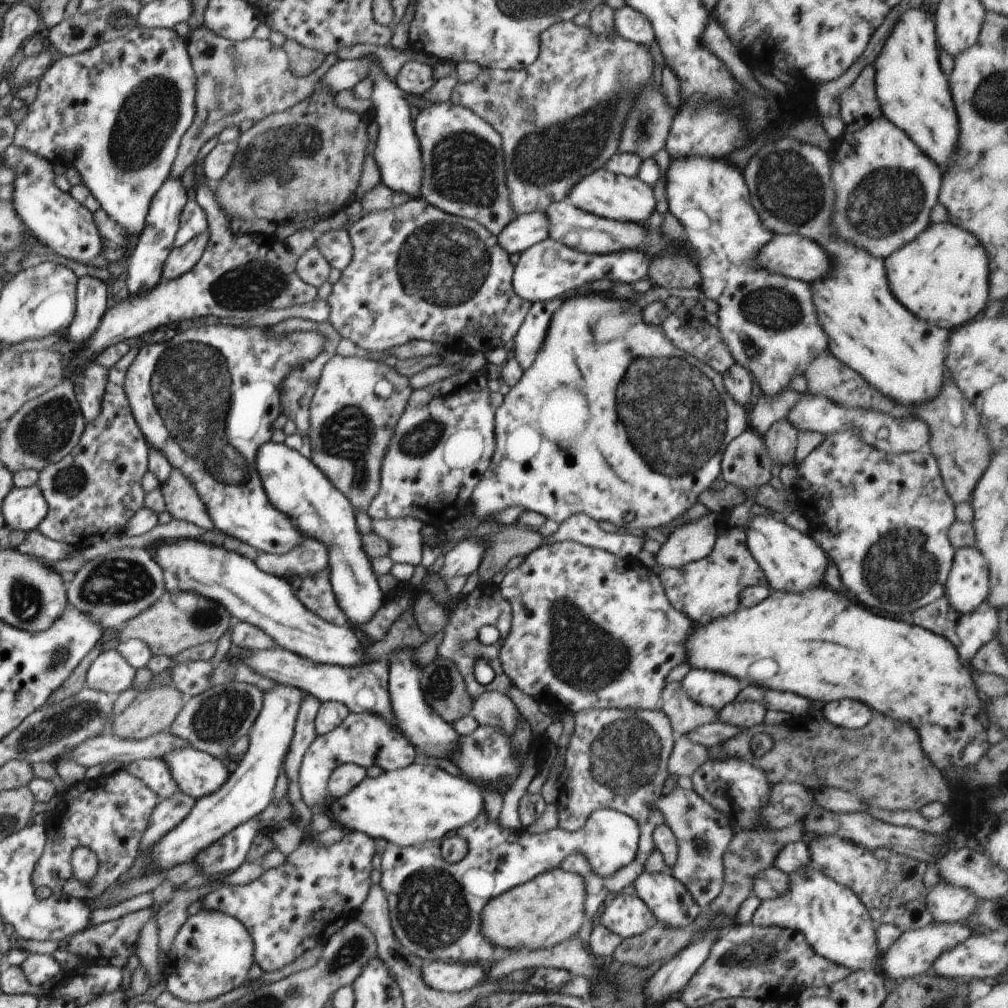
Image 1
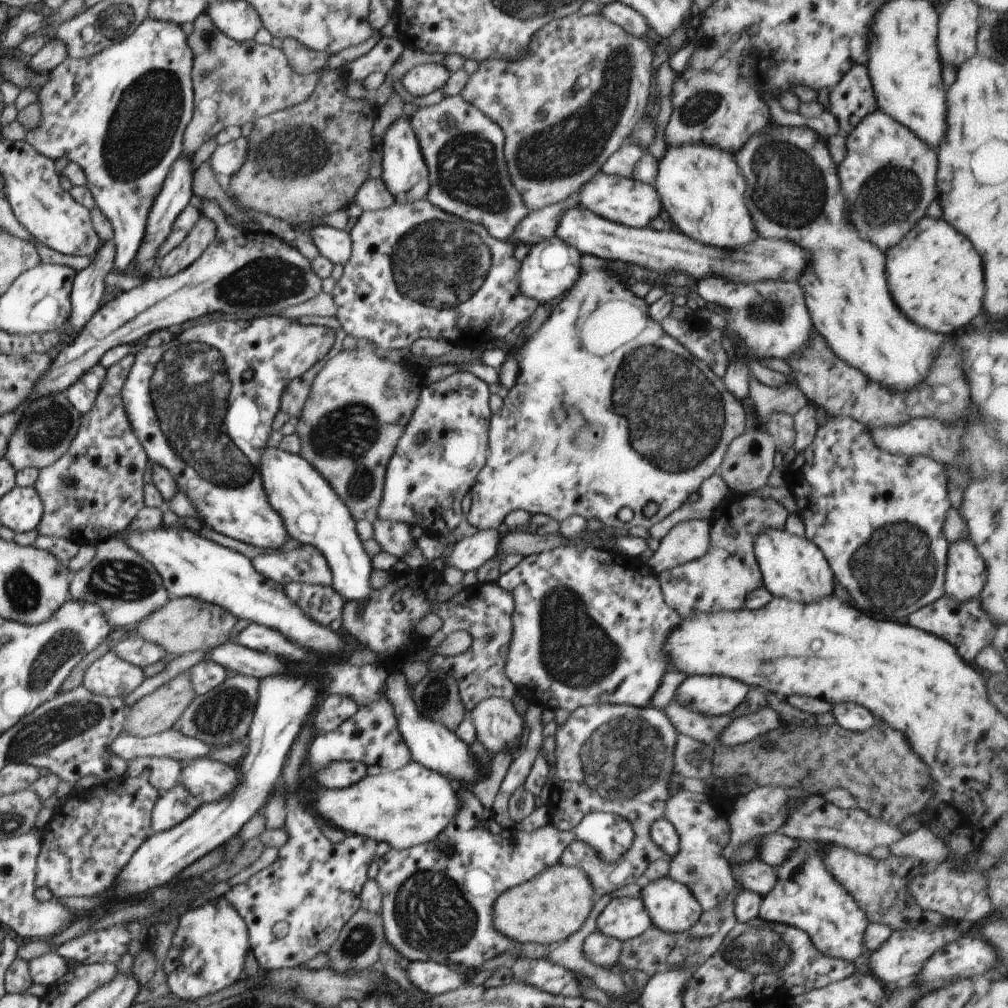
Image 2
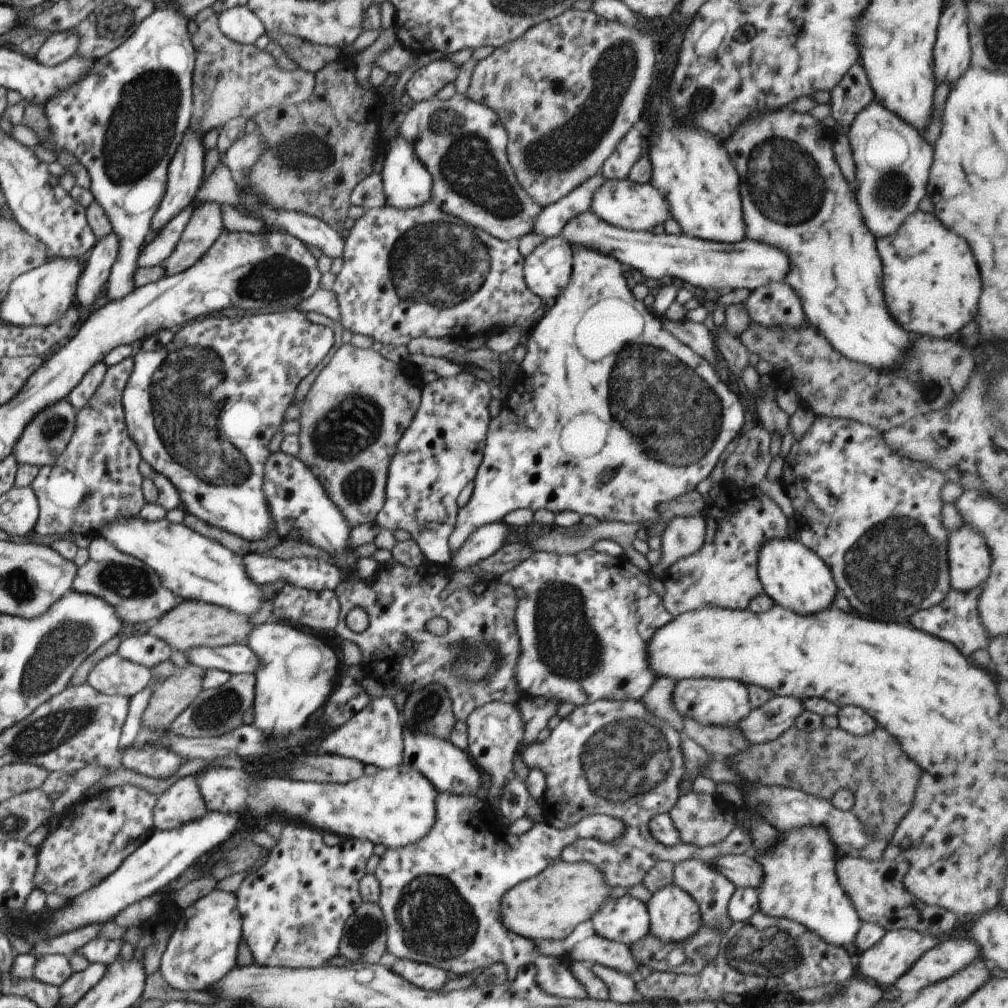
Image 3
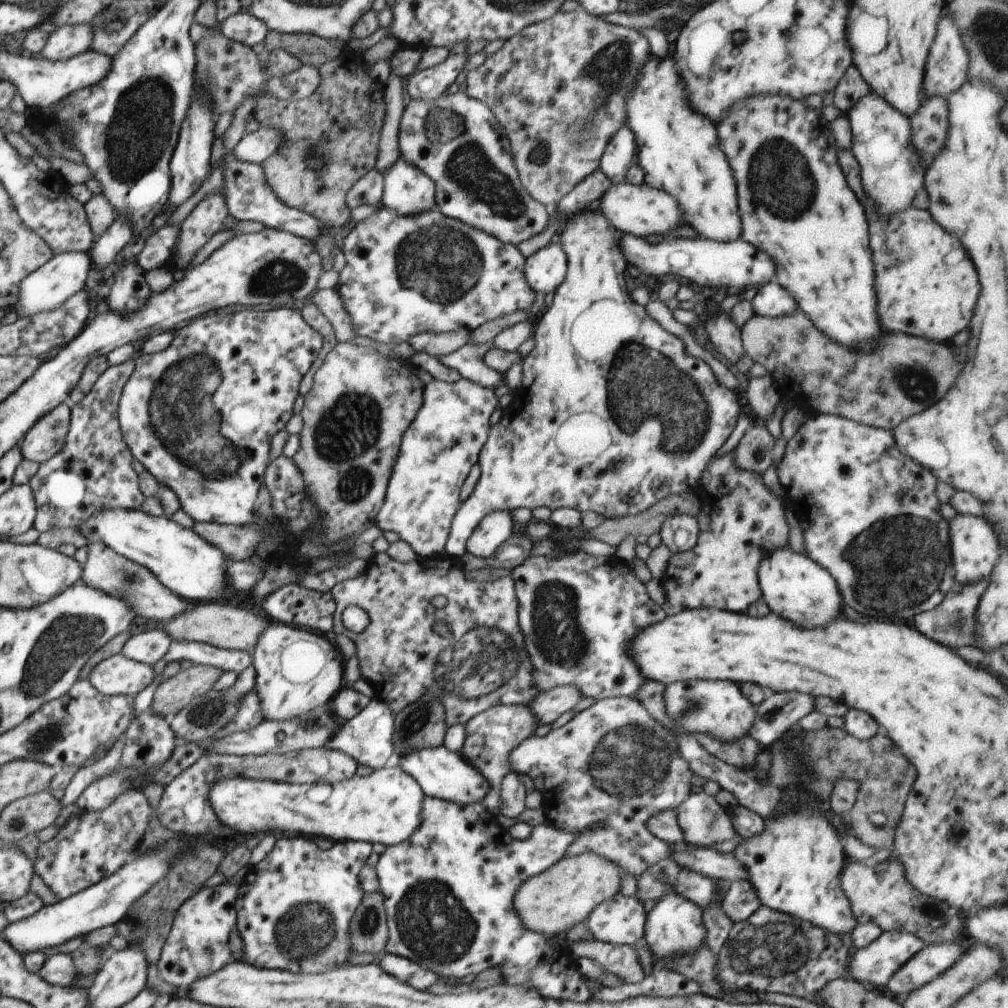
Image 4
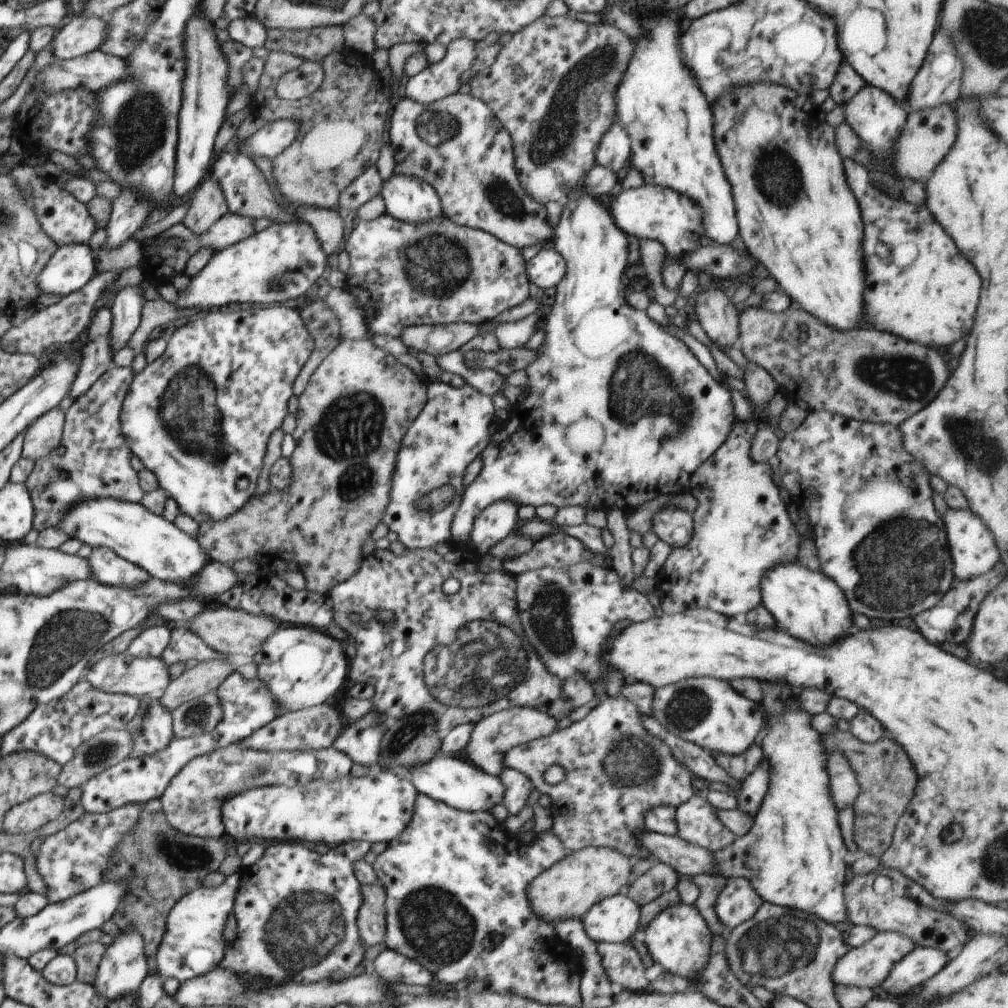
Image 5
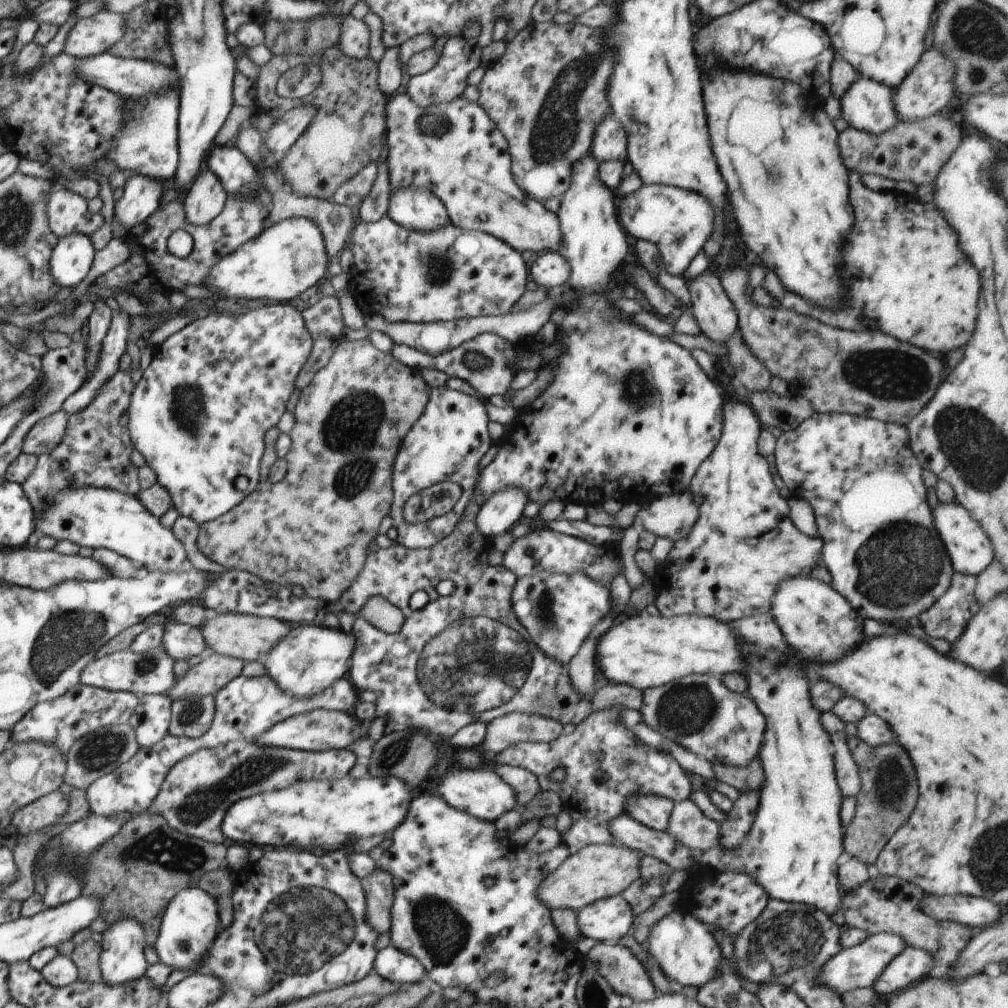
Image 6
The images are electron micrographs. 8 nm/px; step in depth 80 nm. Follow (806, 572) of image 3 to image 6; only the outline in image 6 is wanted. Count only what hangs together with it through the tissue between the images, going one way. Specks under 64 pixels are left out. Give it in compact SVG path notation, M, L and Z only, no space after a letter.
M811 576L783 581L771 601L771 610L786 642L816 664L840 660L866 638L862 634L864 620L854 612L852 605L837 590Z

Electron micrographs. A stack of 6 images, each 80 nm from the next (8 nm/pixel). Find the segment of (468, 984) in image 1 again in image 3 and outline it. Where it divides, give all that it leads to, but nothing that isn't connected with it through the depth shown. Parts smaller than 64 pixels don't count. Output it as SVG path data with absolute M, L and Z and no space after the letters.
M410 959L396 960L392 964L391 970L406 979L410 984L427 991L438 991L442 984L449 980L445 970Z

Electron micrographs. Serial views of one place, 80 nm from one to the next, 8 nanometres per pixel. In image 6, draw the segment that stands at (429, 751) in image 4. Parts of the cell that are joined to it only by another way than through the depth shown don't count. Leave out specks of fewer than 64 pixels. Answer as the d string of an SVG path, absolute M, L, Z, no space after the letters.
M448 768L448 772L444 774L444 778L440 782L438 792L451 807L491 823L506 814L508 810L521 811L516 791L505 780L502 780L494 769L464 771L463 769Z

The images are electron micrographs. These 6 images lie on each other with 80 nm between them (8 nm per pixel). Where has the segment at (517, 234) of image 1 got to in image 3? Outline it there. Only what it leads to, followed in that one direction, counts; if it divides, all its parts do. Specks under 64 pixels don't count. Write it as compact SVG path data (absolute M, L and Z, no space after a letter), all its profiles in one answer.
M598 172L569 192L562 200L543 207L535 220L532 233L546 238L561 236L562 229L567 222L590 210L595 190L598 190L605 180L603 173Z

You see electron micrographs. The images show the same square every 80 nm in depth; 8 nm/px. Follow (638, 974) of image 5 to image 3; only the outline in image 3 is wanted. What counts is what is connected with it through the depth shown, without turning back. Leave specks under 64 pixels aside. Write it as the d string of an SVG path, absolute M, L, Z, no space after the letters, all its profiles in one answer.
M593 935L576 943L568 954L571 961L584 960L590 964L601 964L638 979L636 969L639 964L634 961L629 947L616 941L609 941L600 935Z

